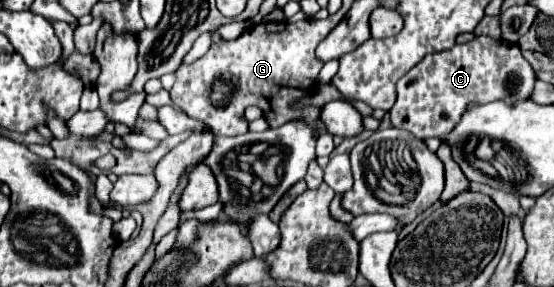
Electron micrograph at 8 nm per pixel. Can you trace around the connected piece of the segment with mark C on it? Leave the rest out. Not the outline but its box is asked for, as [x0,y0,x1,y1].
[388,36,534,140]

